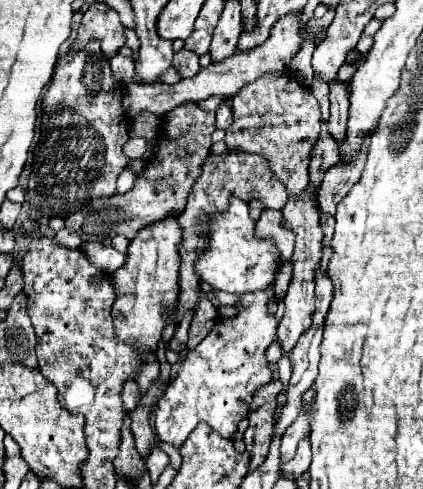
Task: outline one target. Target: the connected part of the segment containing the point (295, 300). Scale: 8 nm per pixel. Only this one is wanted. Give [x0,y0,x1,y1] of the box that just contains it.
[277,191,321,357]

